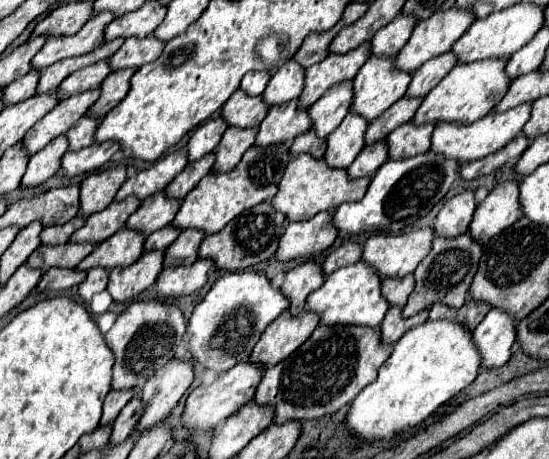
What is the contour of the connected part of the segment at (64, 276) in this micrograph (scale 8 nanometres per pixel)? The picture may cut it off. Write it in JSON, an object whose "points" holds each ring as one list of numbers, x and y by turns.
{"points":[[51,267,43,273,37,289,39,291,63,291,69,287,79,285,87,277,87,271,77,269,63,269,63,267]]}

